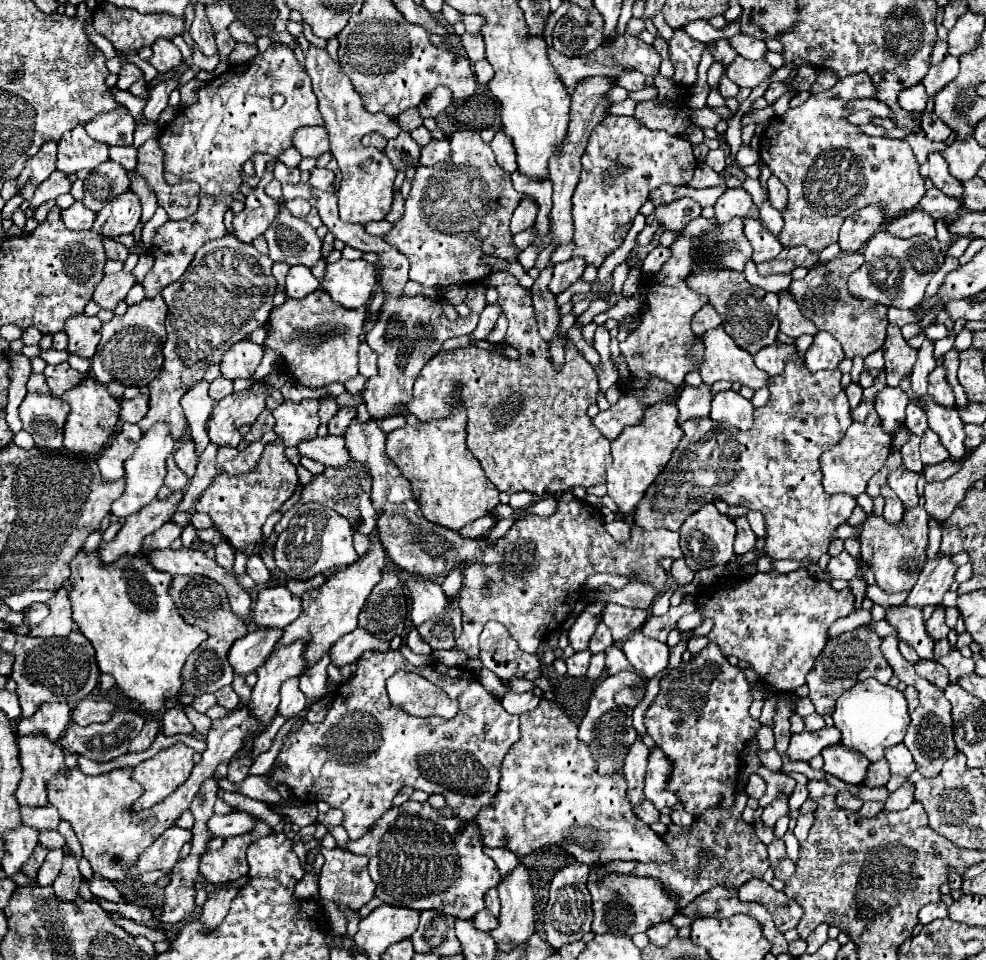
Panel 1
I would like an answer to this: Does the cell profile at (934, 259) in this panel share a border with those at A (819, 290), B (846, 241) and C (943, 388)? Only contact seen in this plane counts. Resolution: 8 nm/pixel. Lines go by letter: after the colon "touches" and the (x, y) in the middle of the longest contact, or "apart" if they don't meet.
A: touches (852, 274)
B: touches (872, 235)
C: apart

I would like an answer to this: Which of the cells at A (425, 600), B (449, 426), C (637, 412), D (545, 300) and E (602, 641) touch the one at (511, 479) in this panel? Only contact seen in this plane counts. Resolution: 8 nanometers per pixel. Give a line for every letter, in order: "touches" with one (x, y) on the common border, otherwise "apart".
A: apart
B: touches (473, 453)
C: touches (599, 431)
D: touches (535, 318)
E: apart

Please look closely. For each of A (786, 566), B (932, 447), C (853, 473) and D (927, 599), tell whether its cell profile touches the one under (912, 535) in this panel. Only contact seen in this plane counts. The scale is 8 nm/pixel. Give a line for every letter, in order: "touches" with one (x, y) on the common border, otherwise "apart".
A: apart
B: apart
C: apart
D: touches (916, 580)

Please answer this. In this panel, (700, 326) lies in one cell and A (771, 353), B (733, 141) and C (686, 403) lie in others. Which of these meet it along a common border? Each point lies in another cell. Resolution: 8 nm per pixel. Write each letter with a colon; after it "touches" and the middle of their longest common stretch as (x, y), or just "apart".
A: apart
B: apart
C: apart

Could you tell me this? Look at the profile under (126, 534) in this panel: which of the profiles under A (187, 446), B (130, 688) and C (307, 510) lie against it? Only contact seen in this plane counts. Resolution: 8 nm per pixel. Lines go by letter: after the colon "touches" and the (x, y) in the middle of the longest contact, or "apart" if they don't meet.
A: apart
B: touches (113, 561)
C: apart

